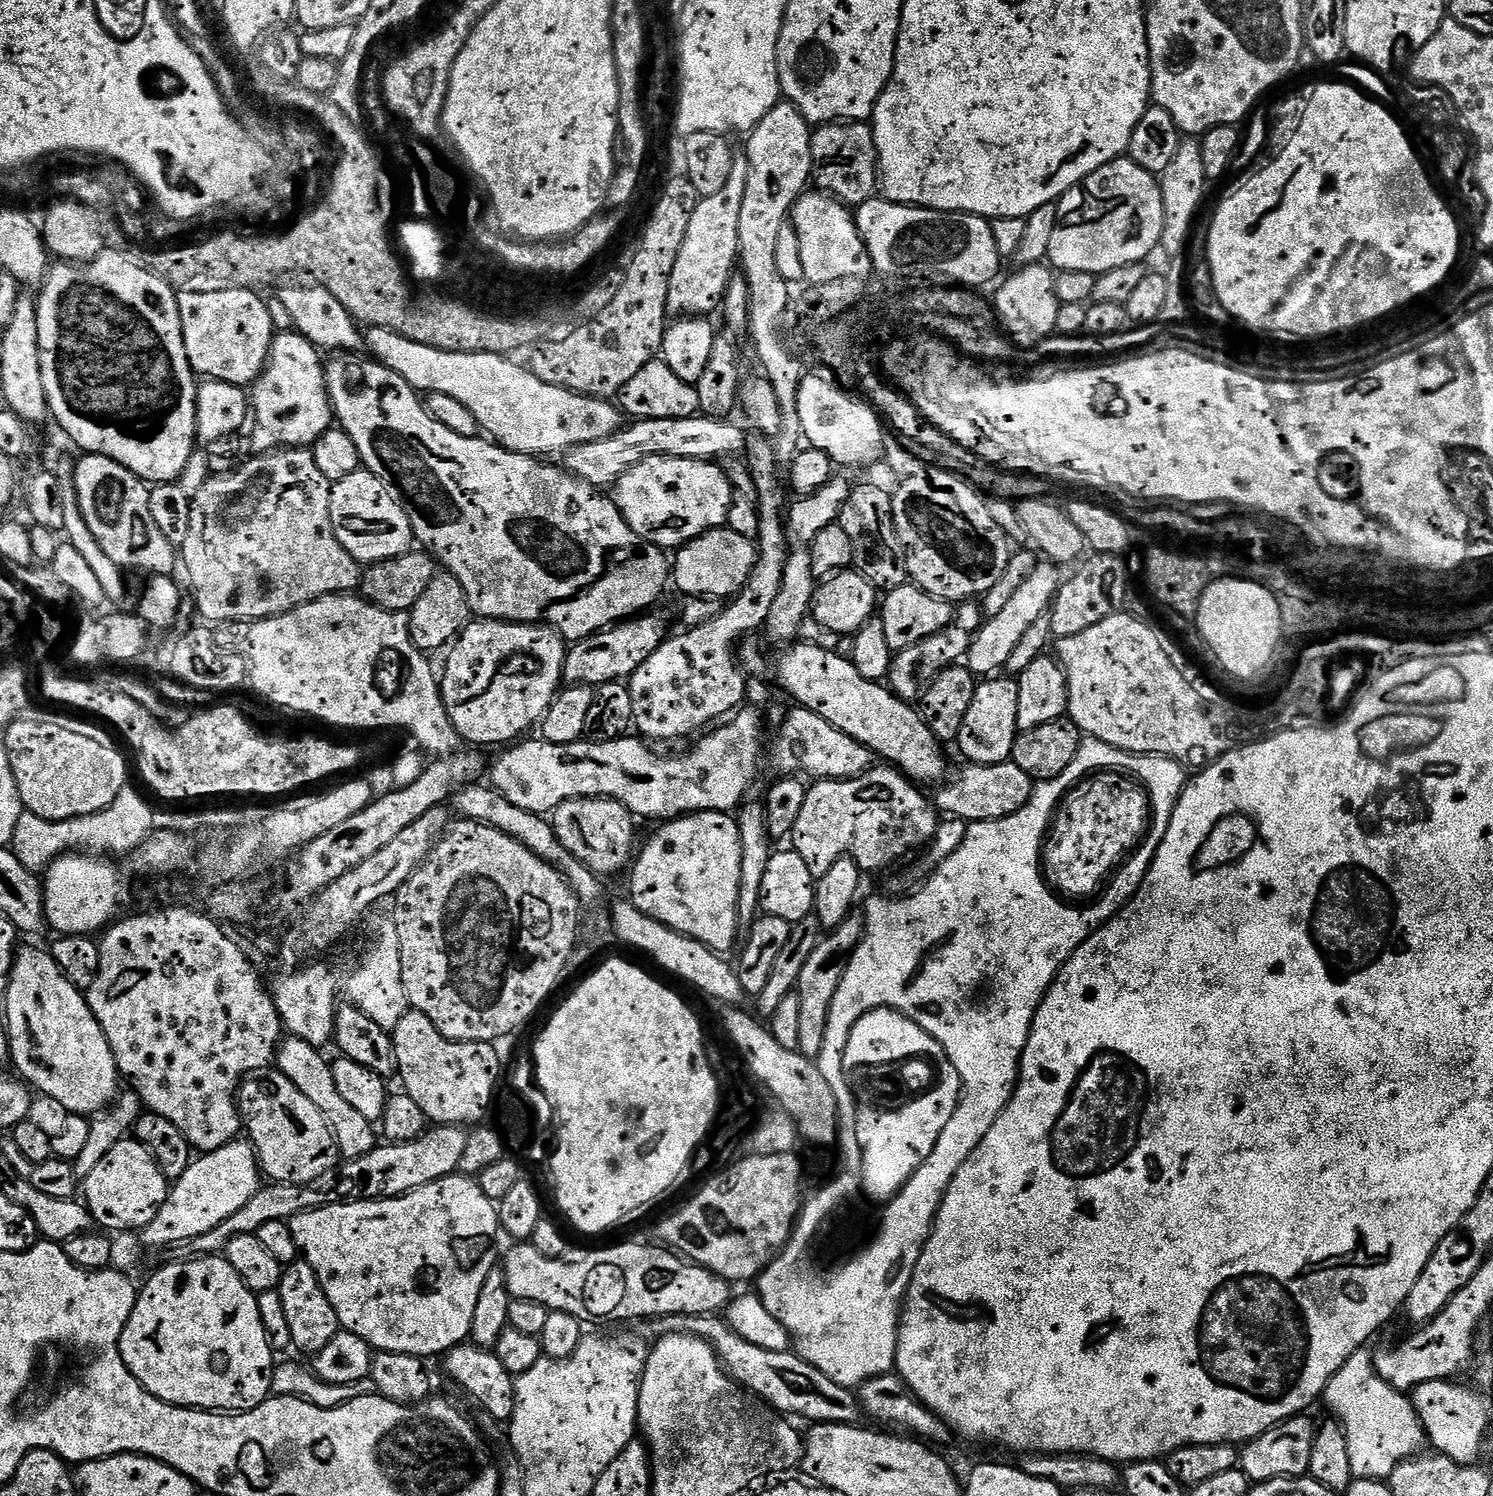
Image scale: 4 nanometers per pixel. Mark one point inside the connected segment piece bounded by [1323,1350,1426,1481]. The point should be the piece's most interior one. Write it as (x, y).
(1382, 1429)

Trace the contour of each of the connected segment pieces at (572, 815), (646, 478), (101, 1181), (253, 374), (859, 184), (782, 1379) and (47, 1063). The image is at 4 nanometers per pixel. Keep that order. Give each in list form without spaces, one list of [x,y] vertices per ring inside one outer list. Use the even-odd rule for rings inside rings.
[[[567,800],[551,813],[550,823],[558,842],[570,850],[591,872],[601,878],[612,876],[629,867],[634,856],[632,843],[636,840],[636,824],[631,810],[617,800]]]
[[[655,456],[638,462],[614,486],[614,503],[622,518],[646,541],[676,550],[706,532],[723,529],[734,499],[732,484],[721,465],[707,460]]]
[[[125,1138],[114,1145],[89,1176],[82,1180],[82,1200],[101,1229],[113,1233],[128,1232],[131,1228],[142,1230],[166,1202],[169,1187],[170,1182],[162,1174],[150,1150],[146,1150],[146,1146],[135,1138]]]
[[[235,288],[210,294],[184,290],[177,295],[186,358],[197,377],[247,389],[263,374],[274,333],[270,310],[260,294],[251,288]]]
[[[868,122],[821,124],[812,133],[812,180],[819,191],[849,206],[859,206],[878,192],[876,143]]]
[[[719,1315],[666,1316],[655,1321],[657,1333],[674,1336],[699,1336],[716,1351],[724,1371],[753,1397],[771,1406],[785,1417],[801,1416],[807,1422],[818,1424],[856,1424],[862,1416],[857,1393],[843,1388],[838,1382],[826,1378],[822,1370],[810,1366],[795,1351],[775,1352],[762,1350],[746,1342]],[[859,1418],[859,1419],[858,1419]]]
[[[21,947],[16,953],[12,967],[12,981],[6,998],[8,1011],[8,1041],[12,1051],[10,1060],[21,1077],[37,1093],[49,1096],[56,1104],[61,1104],[68,1114],[95,1117],[104,1112],[117,1099],[122,1084],[120,1071],[116,1069],[110,1042],[100,1023],[90,1010],[85,993],[75,988],[62,974],[58,962],[54,962],[51,951],[40,948]]]

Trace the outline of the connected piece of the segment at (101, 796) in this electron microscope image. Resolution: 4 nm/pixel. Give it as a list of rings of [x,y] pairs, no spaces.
[[[28,719],[15,720],[2,732],[24,811],[62,822],[106,810],[130,780],[123,754],[104,736],[79,732],[56,720]]]

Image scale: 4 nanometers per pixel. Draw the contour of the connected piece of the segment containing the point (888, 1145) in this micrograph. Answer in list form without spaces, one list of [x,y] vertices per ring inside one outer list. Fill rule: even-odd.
[[[952,1064],[944,1068],[944,1077],[946,1088],[940,1088],[936,1096],[928,1096],[928,1100],[920,1100],[920,1104],[912,1104],[912,1108],[904,1108],[904,1112],[896,1112],[896,1116],[860,1117],[860,1140],[868,1151],[869,1163],[873,1167],[869,1180],[875,1196],[888,1196],[894,1192],[904,1182],[905,1176],[927,1156],[936,1136],[946,1130],[946,1122],[950,1122],[954,1110],[960,1105],[962,1085],[958,1070],[954,1070]]]

